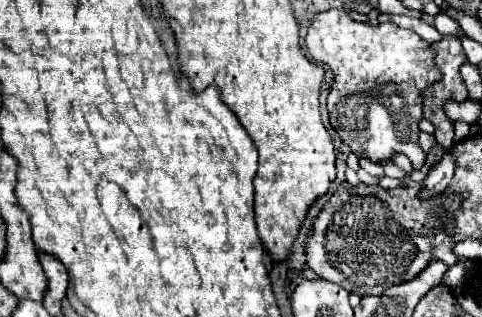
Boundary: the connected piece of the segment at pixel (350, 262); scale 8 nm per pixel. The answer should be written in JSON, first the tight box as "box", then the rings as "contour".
{"box":[306,183,460,297],"contour":[[[420,183],[392,191],[380,185],[340,185],[314,221],[306,245],[308,267],[318,277],[360,297],[382,293],[392,285],[414,279],[432,259],[440,259],[452,267],[458,261],[452,253],[454,239],[446,233],[432,237],[432,229],[444,211],[460,209],[460,199],[454,195],[436,195],[424,201],[418,199],[418,191]]]}

